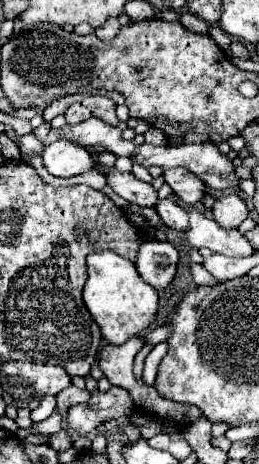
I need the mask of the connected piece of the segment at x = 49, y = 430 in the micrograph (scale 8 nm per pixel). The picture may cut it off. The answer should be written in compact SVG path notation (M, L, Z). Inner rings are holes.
M55 408L54 412L48 419L39 423L33 423L29 429L18 428L16 436L25 439L30 434L56 434L62 428L62 421L60 413Z

